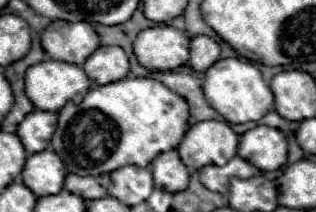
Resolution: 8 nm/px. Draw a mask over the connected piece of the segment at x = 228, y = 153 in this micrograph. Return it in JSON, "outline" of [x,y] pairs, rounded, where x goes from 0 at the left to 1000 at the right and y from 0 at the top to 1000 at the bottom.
{"outline":[[[655,566],[611,585],[560,717],[598,802],[630,802],[661,774],[706,783],[750,726],[756,642],[706,566]]]}

